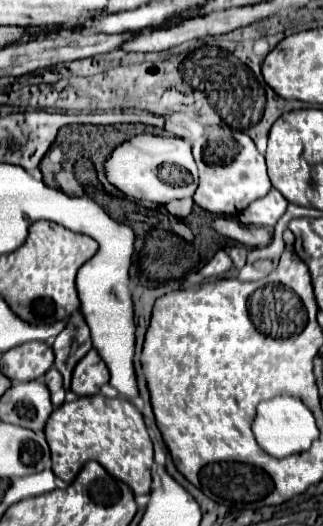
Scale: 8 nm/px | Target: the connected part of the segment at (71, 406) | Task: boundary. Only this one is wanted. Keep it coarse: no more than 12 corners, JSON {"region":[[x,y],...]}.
{"region":[[130,400],[64,402],[44,432],[70,484],[100,462],[150,492],[154,450]]}

